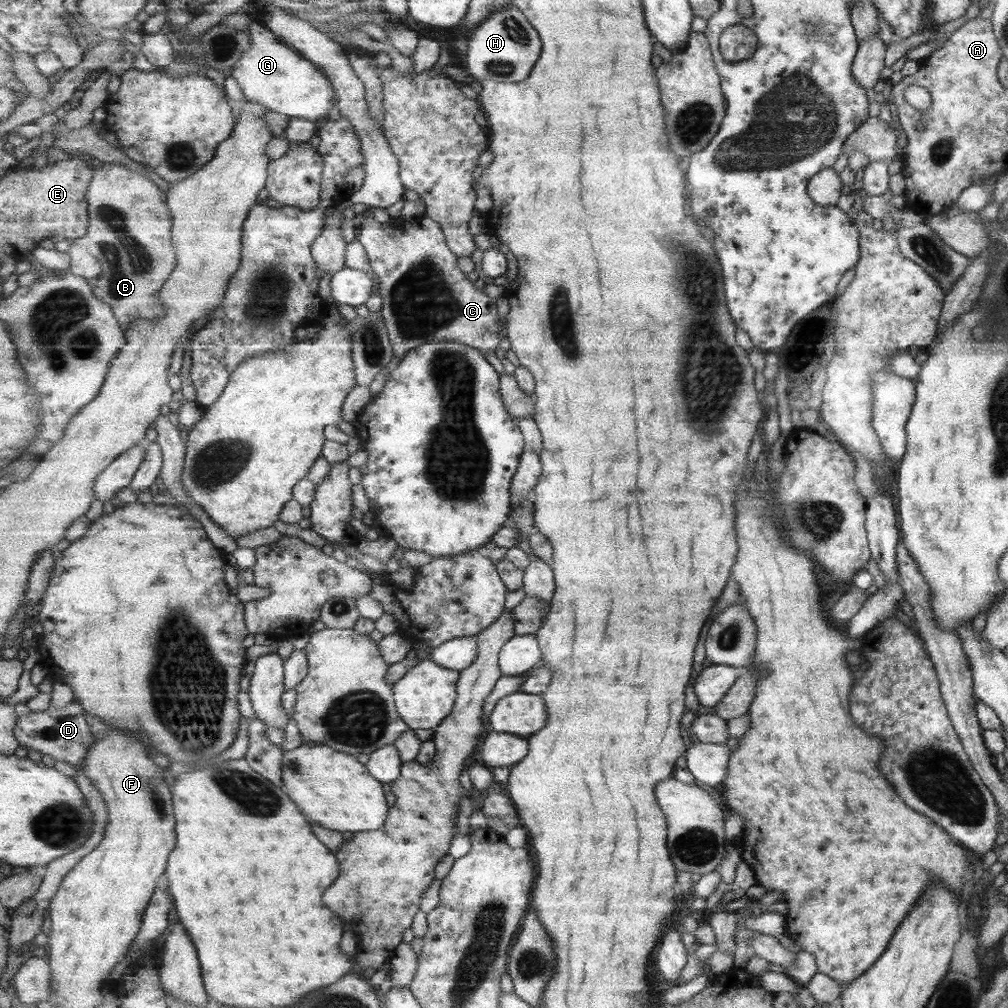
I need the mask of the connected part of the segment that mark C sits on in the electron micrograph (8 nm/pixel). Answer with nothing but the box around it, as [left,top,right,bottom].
[358,212,506,359]

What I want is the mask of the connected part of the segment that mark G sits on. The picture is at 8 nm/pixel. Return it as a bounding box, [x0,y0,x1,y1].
[233,21,339,124]

